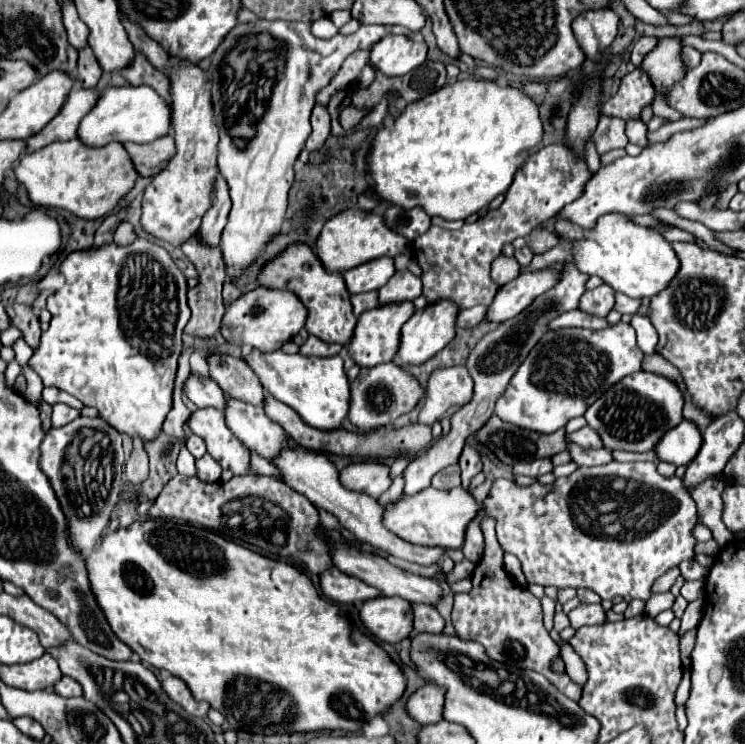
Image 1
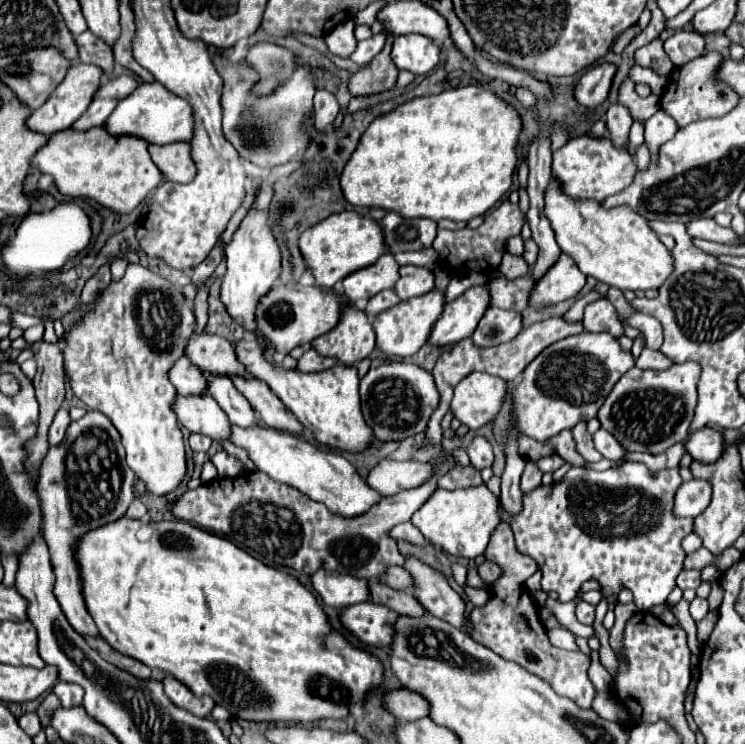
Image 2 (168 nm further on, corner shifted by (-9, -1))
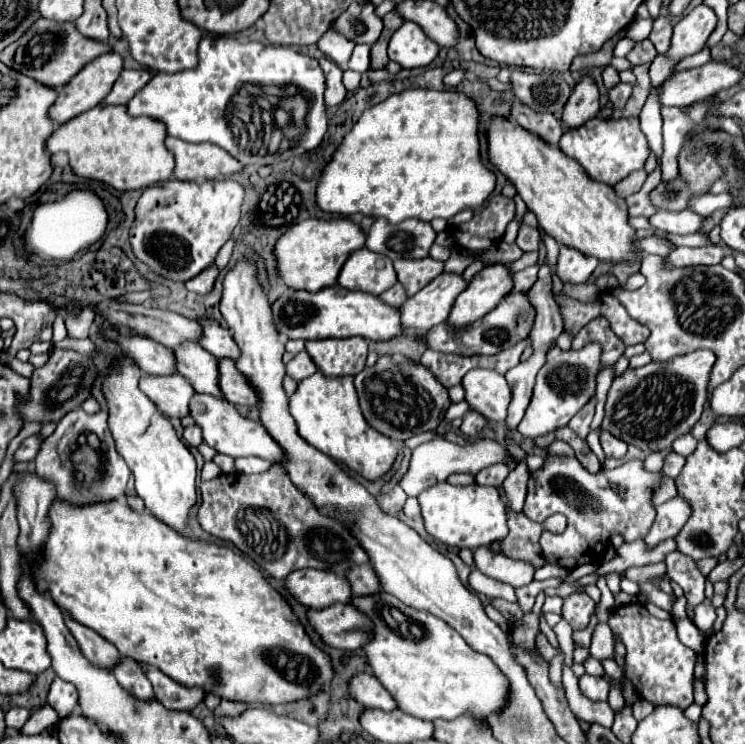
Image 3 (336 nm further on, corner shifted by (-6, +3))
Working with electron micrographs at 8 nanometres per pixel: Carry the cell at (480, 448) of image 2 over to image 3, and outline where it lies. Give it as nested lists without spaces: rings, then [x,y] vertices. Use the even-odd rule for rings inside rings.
[[[469,409],[465,415],[463,415],[463,423],[461,423],[461,433],[465,433],[467,437],[477,437],[483,429],[483,425],[487,425],[487,419],[479,413],[475,413],[473,409]]]

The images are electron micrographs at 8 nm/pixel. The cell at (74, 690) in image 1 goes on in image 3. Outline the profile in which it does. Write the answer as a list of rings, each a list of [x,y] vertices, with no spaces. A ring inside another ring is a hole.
[[[55,677],[53,683],[51,683],[51,689],[49,689],[47,703],[49,703],[49,705],[57,711],[57,715],[63,719],[63,717],[67,717],[71,711],[75,711],[75,707],[77,707],[77,689],[75,689],[71,683],[67,683],[67,681]]]

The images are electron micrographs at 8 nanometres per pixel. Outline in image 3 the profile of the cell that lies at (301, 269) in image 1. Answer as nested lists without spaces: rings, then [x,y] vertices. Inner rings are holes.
[[[363,337],[307,341],[305,349],[325,377],[355,377],[365,369],[367,341]]]

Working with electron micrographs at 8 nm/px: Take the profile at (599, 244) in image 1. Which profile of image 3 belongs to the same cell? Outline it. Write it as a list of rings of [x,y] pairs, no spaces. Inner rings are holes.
[[[493,117],[487,129],[487,157],[517,189],[517,195],[535,213],[539,225],[557,243],[573,247],[599,261],[623,263],[635,259],[633,233],[627,219],[625,199],[617,197],[613,187],[591,181],[587,171],[559,147],[547,145],[537,133],[523,129],[519,123]]]

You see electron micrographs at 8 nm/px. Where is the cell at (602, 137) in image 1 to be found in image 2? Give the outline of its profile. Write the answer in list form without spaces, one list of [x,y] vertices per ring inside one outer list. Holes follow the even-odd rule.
[[[616,103],[606,111],[606,129],[610,133],[610,141],[614,147],[618,149],[626,147],[630,127],[632,127],[632,117],[624,105]]]

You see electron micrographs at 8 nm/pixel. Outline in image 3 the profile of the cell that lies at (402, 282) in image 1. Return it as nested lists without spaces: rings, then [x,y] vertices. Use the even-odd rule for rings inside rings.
[[[431,257],[401,259],[401,261],[395,261],[395,271],[397,271],[399,281],[407,289],[407,295],[411,297],[417,291],[421,291],[427,283],[431,283],[437,275],[443,273],[443,263]]]

